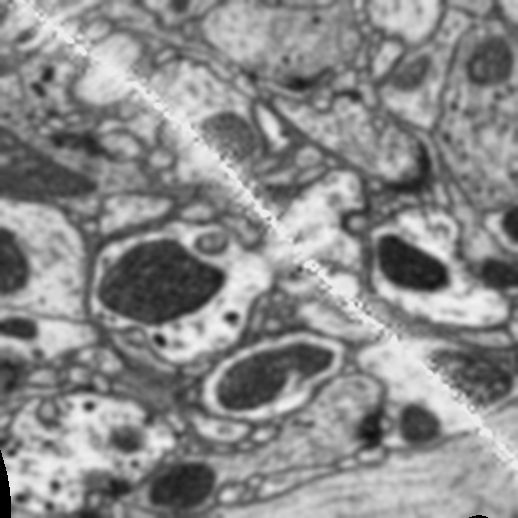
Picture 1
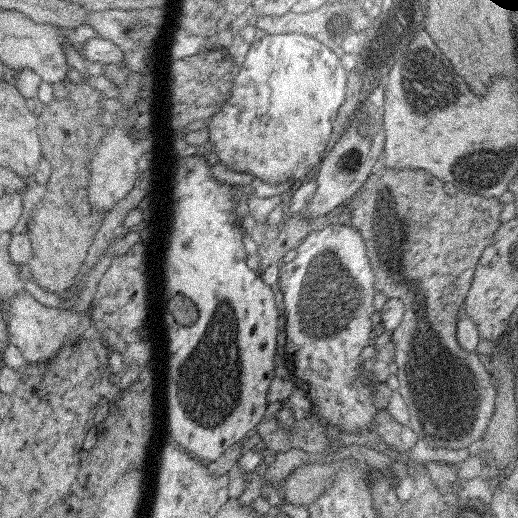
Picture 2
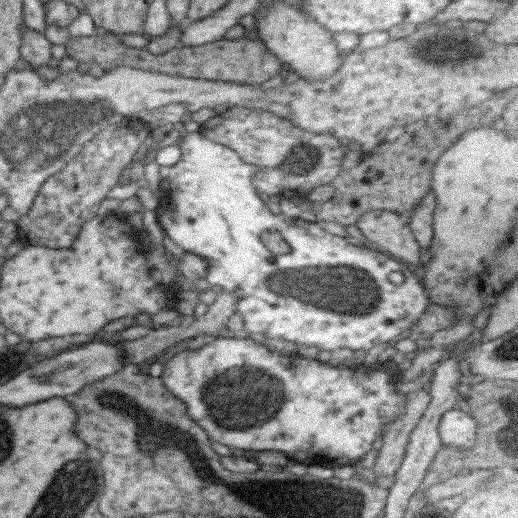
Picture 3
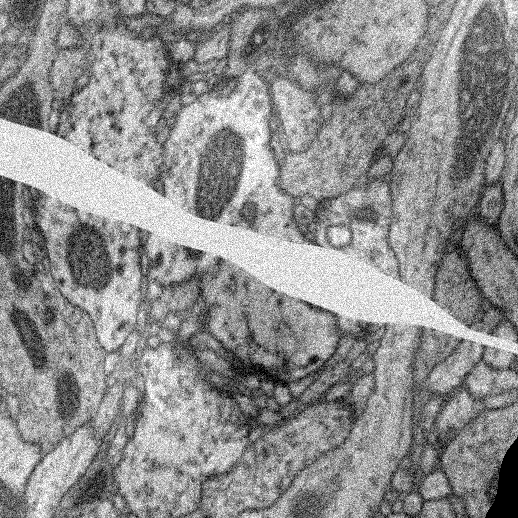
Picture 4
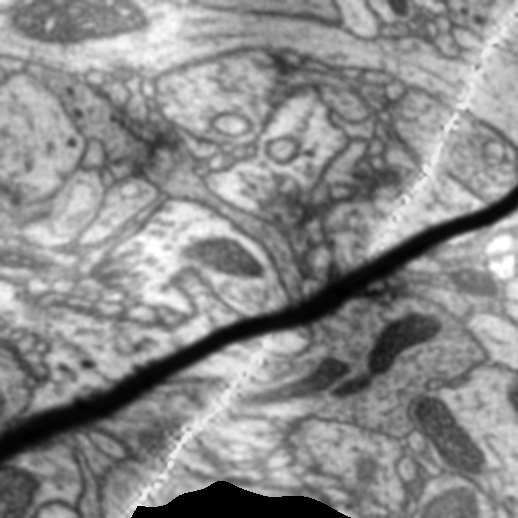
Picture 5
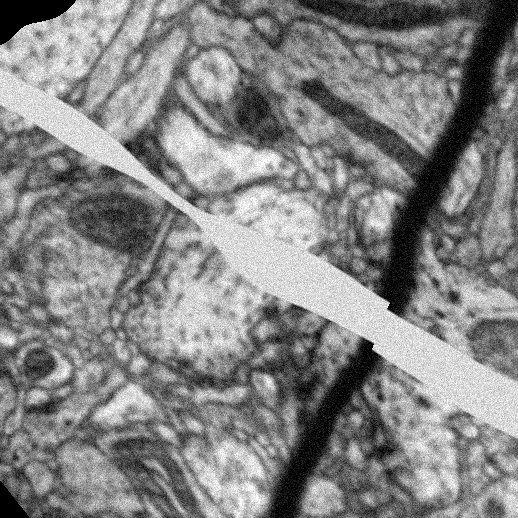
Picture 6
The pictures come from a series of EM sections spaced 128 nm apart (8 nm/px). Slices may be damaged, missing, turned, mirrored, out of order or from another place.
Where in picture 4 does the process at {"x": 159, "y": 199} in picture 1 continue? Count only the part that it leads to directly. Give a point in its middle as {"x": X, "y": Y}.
{"x": 300, "y": 118}

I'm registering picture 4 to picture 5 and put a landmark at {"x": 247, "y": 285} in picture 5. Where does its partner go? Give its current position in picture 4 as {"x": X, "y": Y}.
{"x": 190, "y": 204}

